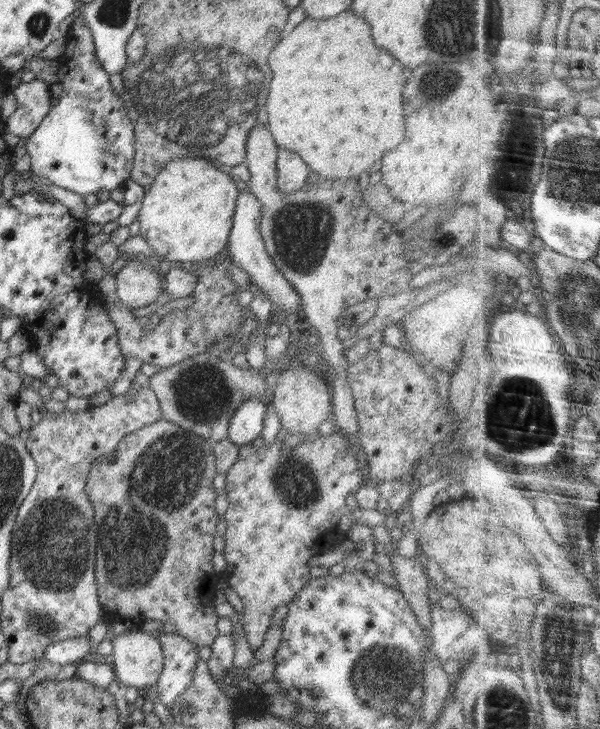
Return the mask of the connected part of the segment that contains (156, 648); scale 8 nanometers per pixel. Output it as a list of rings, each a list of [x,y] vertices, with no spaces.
[[[131,631],[113,640],[113,670],[119,683],[144,692],[160,678],[164,654],[154,634]]]

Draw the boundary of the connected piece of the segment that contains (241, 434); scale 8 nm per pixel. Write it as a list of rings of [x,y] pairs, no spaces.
[[[256,397],[244,401],[232,415],[227,428],[227,438],[237,445],[252,443],[264,428],[266,403]]]

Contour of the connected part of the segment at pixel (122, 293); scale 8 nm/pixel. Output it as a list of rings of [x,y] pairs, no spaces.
[[[128,259],[115,274],[117,300],[127,308],[144,308],[164,292],[163,279],[157,269],[147,266],[141,259]]]

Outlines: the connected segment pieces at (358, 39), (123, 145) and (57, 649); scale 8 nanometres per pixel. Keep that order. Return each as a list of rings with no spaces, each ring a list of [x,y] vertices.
[[[350,10],[325,19],[307,17],[286,38],[280,38],[268,58],[268,64],[272,70],[272,82],[269,84],[270,96],[268,96],[268,104],[264,107],[268,114],[268,130],[278,147],[286,147],[288,150],[294,151],[312,172],[316,172],[320,178],[326,180],[346,180],[352,176],[358,176],[362,172],[370,171],[370,166],[376,160],[380,160],[388,150],[398,146],[404,138],[404,114],[402,114],[402,90],[404,90],[404,82],[406,82],[404,66],[398,60],[394,60],[386,50],[374,46],[370,26],[361,16]]]
[[[82,14],[76,15],[64,53],[57,59],[60,67],[68,70],[58,80],[64,90],[25,145],[32,158],[32,173],[83,197],[95,195],[98,190],[123,187],[131,178],[135,157],[135,124],[128,117],[125,101],[110,84],[110,75],[96,57],[97,43],[93,38]]]
[[[88,634],[81,637],[66,639],[58,643],[50,645],[44,653],[44,660],[58,664],[58,666],[66,666],[70,664],[79,664],[84,661],[84,656],[93,650],[90,648],[90,637]]]

